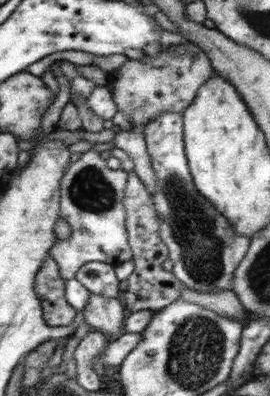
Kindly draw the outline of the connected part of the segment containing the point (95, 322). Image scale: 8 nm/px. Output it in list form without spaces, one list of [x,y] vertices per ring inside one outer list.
[[[91,293],[83,311],[83,318],[92,330],[111,335],[120,334],[125,325],[124,301],[117,297],[104,297]]]

